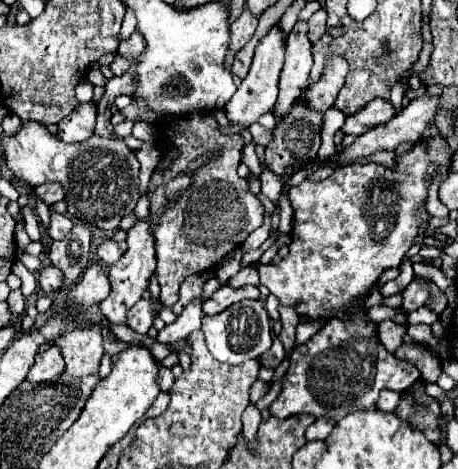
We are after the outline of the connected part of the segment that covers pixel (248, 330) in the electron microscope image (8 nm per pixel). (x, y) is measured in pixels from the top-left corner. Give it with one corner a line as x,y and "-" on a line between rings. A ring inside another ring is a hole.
241,300
231,308
215,314
203,316
203,334
207,340
207,348
219,362
227,364
243,364
247,360
259,358
263,352
271,348
273,334
271,334
271,318
261,300

